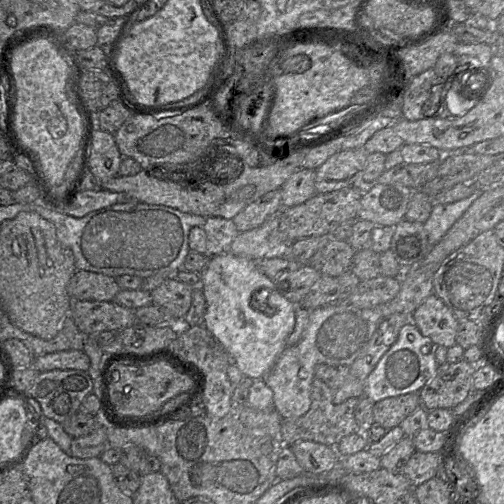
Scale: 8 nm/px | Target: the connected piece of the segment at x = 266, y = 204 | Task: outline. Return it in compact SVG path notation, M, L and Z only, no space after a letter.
M274 189L253 201L233 217L238 232L260 226L270 216L275 216L282 208L281 189Z

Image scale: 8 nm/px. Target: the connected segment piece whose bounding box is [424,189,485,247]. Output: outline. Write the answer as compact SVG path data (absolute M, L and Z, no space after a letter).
M478 189L469 197L453 203L434 203L430 217L424 223L430 247L436 245L444 237L470 205L481 196L483 190L485 189Z

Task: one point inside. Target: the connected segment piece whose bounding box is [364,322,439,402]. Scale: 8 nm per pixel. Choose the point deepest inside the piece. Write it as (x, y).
(409, 364)

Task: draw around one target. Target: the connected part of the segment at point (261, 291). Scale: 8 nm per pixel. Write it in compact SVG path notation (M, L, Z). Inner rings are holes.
M229 251L214 255L201 272L201 289L206 300L203 325L217 339L244 376L265 378L287 348L287 338L296 323L296 305L277 289L276 284L262 273L252 259Z

